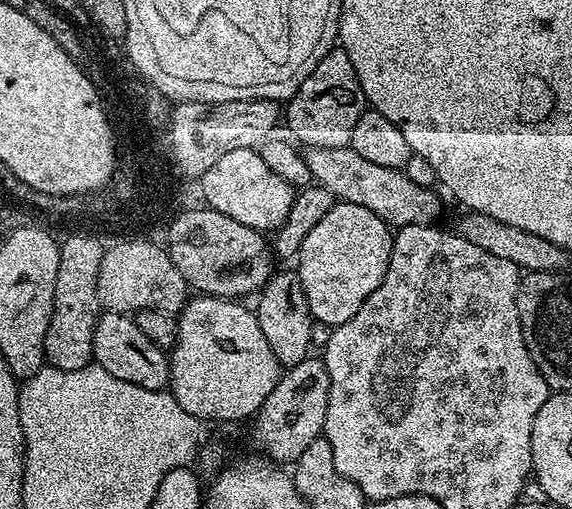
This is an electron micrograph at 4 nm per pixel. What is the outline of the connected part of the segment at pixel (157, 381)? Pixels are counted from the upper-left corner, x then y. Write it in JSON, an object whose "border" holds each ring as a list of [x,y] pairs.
{"border":[[[106,312],[94,324],[94,362],[107,369],[112,376],[142,388],[166,390],[170,381],[170,359],[144,332],[129,314]]]}

